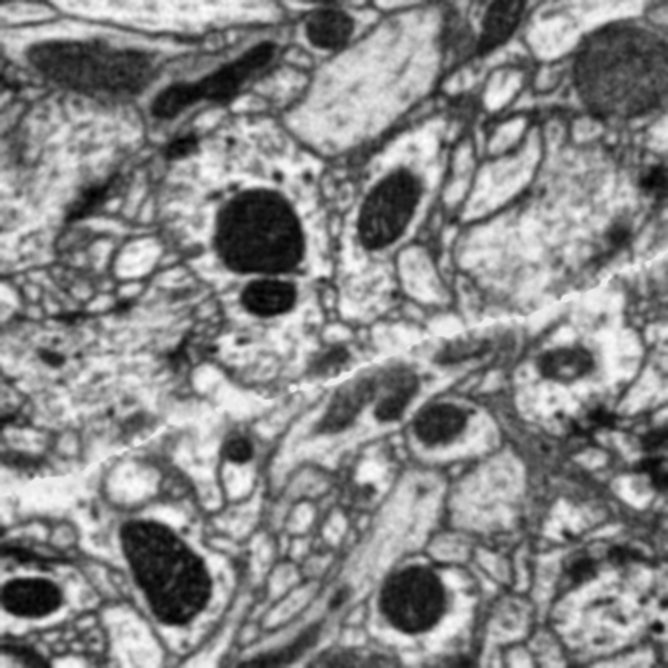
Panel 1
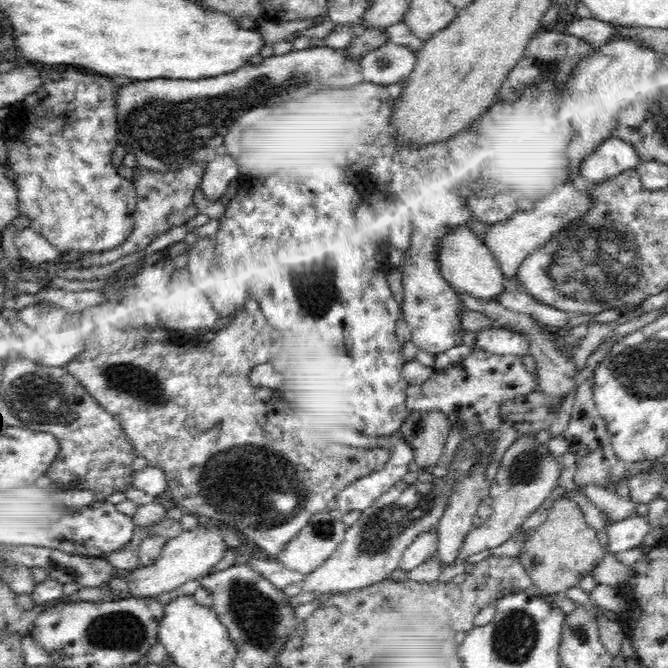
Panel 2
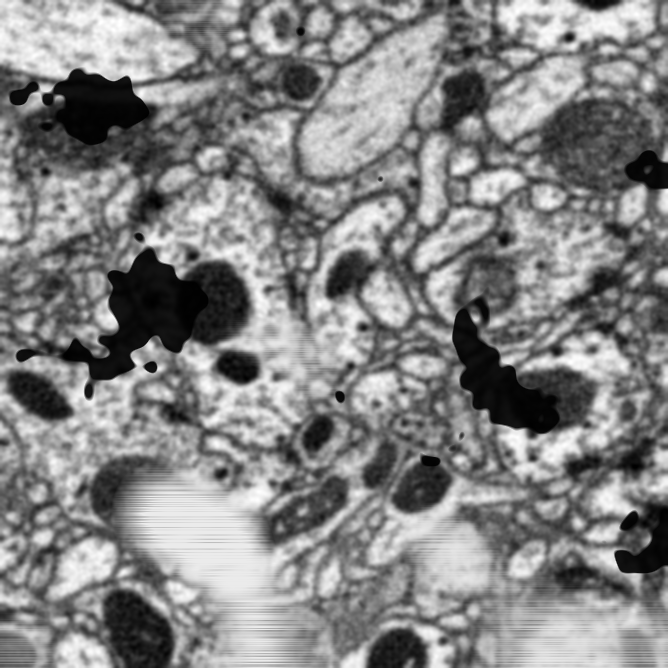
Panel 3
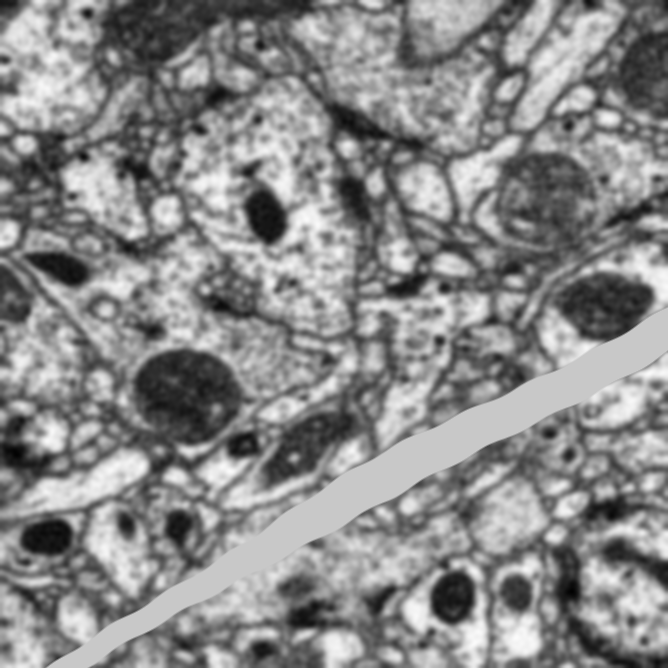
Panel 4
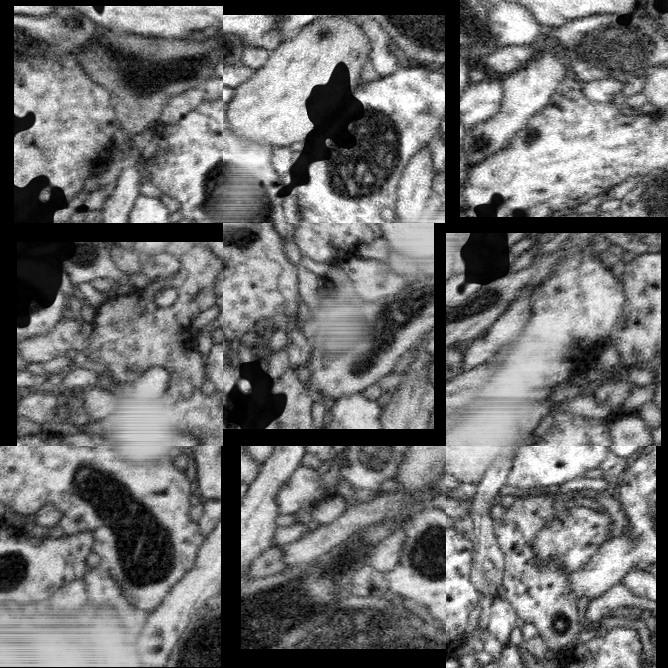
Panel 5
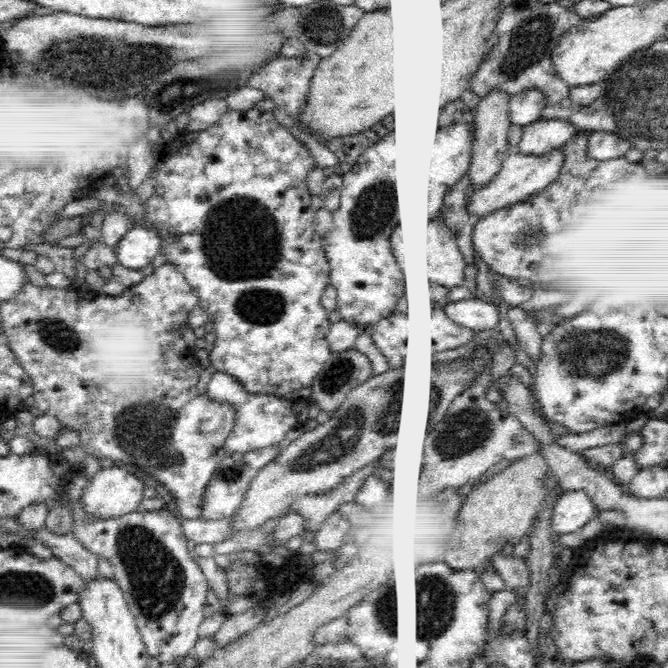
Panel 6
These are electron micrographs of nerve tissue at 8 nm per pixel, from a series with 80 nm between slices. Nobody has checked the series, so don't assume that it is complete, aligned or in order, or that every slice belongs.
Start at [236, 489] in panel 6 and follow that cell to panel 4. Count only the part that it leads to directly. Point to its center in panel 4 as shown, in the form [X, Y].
[218, 471]

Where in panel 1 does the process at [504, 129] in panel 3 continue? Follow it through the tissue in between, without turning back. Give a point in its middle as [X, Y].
[552, 29]

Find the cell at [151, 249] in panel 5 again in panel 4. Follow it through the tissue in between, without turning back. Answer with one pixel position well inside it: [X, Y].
[167, 216]

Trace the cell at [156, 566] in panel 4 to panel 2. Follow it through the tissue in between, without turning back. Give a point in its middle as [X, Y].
[191, 633]

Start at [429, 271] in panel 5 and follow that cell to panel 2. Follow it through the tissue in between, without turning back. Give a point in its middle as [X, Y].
[498, 341]

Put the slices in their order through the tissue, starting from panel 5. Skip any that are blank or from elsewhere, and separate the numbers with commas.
5, 1, 6, 3, 2, 4

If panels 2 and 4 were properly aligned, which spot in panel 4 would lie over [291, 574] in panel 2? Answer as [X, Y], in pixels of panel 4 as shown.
[217, 487]

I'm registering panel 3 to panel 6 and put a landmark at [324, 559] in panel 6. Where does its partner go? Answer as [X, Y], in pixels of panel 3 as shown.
[317, 614]

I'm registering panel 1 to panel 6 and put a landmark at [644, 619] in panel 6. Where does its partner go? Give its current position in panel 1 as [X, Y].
[647, 633]

